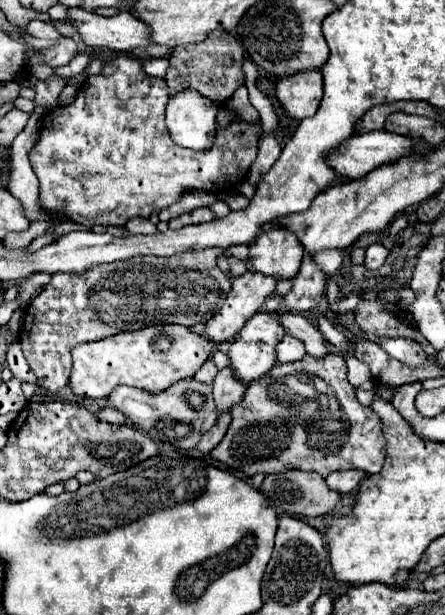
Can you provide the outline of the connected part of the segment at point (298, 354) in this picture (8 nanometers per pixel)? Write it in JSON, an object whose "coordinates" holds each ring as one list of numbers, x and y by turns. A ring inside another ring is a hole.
{"coordinates":[[284,336,284,340,276,346,276,364,286,364,286,362,296,362,306,354,304,344,300,340]]}

